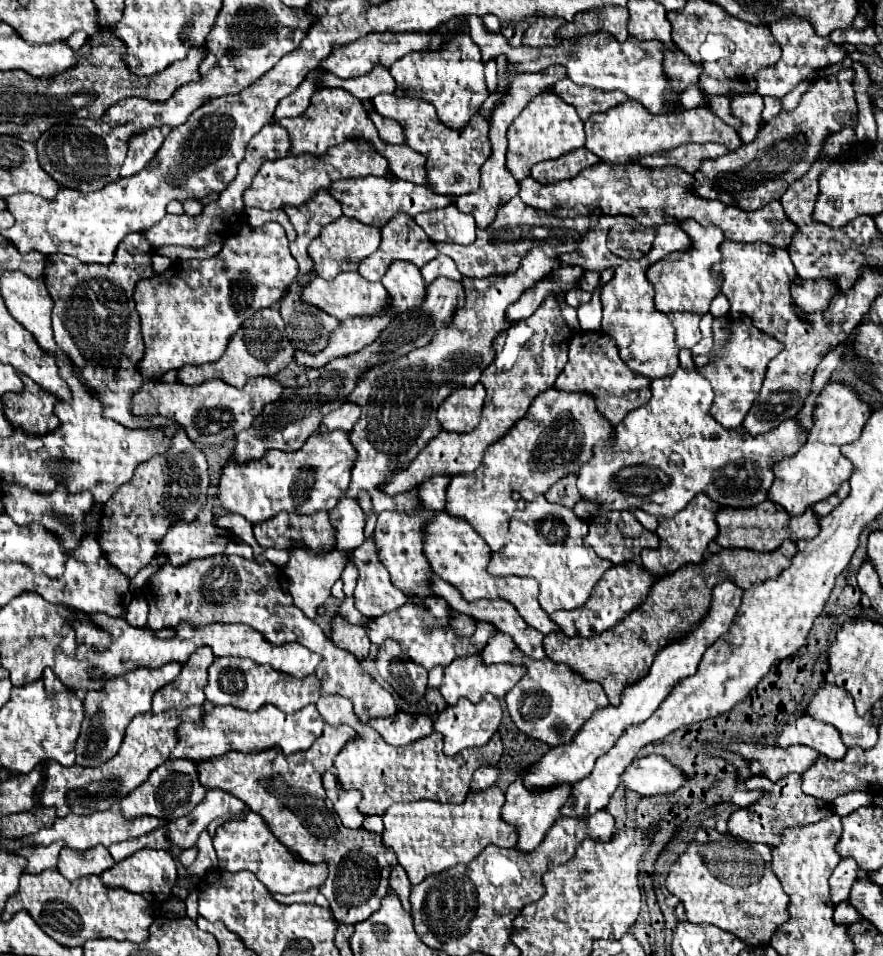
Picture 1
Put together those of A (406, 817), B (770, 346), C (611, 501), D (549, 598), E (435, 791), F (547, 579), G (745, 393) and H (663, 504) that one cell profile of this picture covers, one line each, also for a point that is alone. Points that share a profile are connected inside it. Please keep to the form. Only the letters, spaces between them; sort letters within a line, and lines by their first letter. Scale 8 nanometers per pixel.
A
B G
C H
D F
E

